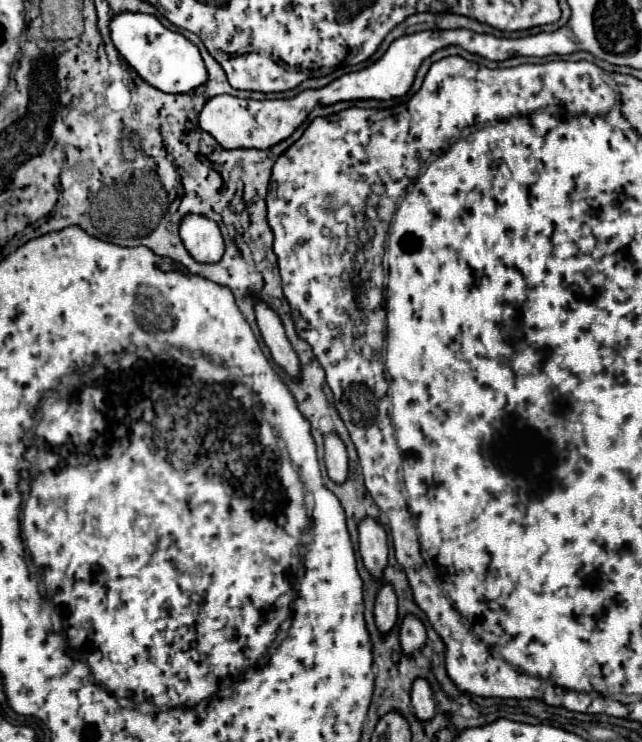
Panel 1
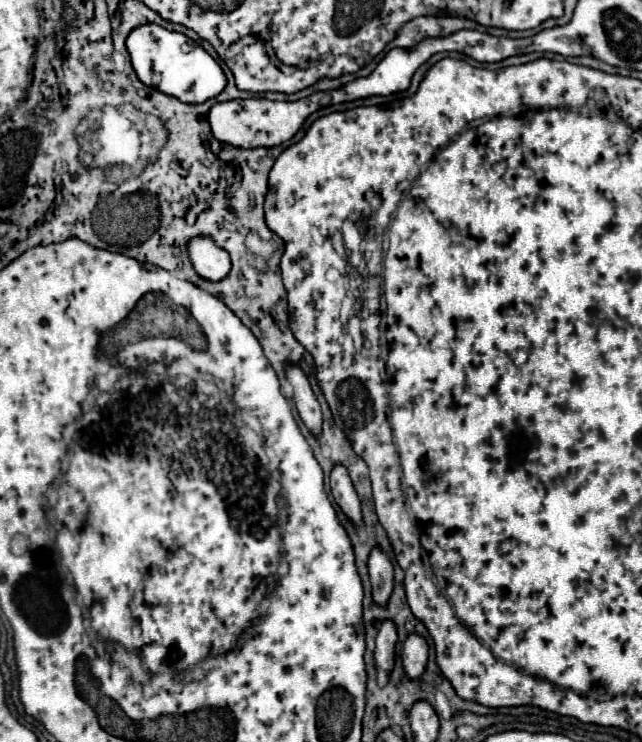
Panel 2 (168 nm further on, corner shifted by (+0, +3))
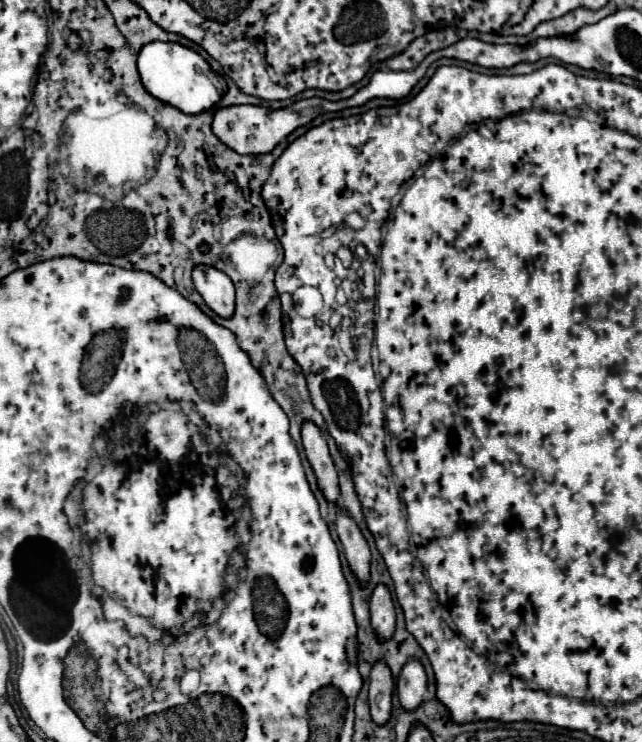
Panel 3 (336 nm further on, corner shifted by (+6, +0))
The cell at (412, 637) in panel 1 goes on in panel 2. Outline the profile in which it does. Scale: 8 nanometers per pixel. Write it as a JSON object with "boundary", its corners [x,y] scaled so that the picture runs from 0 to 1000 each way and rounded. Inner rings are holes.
{"boundary":[[[640,854],[628,868],[625,884],[628,884],[631,908],[640,911],[640,916],[650,916],[662,906],[662,898],[665,898],[665,887],[668,887],[665,865],[656,857]]]}

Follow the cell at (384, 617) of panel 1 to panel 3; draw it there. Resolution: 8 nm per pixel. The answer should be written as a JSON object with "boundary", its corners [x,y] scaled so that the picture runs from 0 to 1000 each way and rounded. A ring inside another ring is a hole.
{"boundary":[[[587,891],[575,912],[575,950],[584,974],[600,974],[606,969],[609,937],[612,937],[612,910],[600,891]]]}

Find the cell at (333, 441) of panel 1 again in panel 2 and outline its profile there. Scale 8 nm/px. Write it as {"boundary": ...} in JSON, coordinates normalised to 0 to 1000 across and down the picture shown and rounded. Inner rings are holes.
{"boundary":[[[522,628],[516,636],[516,666],[534,693],[547,701],[553,714],[565,712],[565,693],[562,693],[562,677],[556,671],[556,663],[547,652],[547,644],[540,642],[540,633],[534,628]]]}

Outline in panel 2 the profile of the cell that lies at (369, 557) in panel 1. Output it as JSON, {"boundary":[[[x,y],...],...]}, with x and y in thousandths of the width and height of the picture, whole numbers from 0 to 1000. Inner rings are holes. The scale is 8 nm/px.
{"boundary":[[[584,739],[575,749],[575,776],[578,776],[584,814],[603,817],[606,803],[612,798],[612,763],[590,739]]]}

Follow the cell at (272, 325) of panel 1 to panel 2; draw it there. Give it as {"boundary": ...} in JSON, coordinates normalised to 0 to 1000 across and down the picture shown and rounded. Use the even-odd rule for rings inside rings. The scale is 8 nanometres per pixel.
{"boundary":[[[447,491],[447,509],[450,515],[456,518],[460,523],[460,547],[463,547],[463,555],[472,566],[472,571],[481,577],[484,585],[497,588],[500,585],[500,550],[497,550],[497,542],[481,520],[481,512],[478,507],[472,504],[469,496],[456,493],[456,491]]]}

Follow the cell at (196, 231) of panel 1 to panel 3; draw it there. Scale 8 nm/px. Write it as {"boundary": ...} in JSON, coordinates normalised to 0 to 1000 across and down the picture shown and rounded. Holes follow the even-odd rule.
{"boundary":[[[307,357],[301,363],[301,381],[304,389],[313,395],[313,400],[319,403],[319,408],[344,427],[357,427],[363,425],[363,414],[366,414],[366,389],[360,376],[329,360],[329,357]]]}

